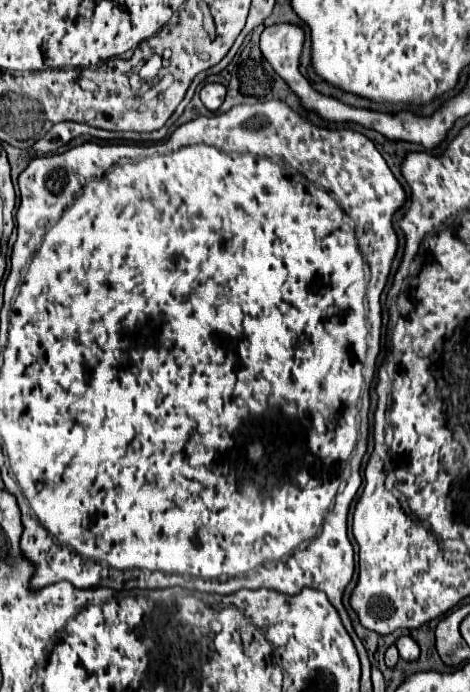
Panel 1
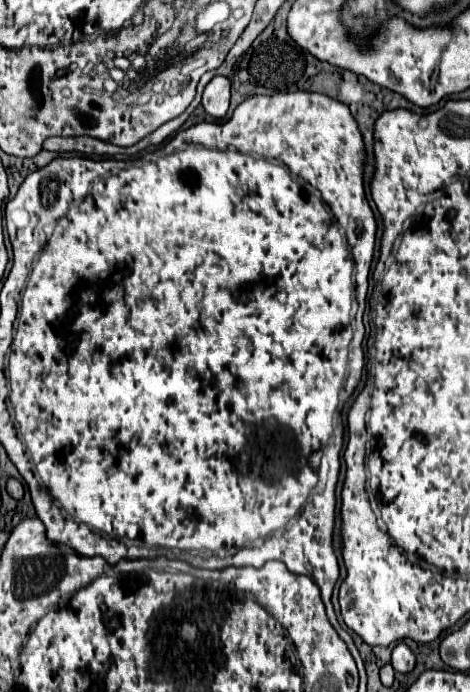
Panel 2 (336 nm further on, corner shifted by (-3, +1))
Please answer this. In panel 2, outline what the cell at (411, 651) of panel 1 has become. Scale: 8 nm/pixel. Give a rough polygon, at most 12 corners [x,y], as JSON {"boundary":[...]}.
{"boundary":[[407,644],[393,648],[391,664],[397,672],[415,668],[415,654]]}

